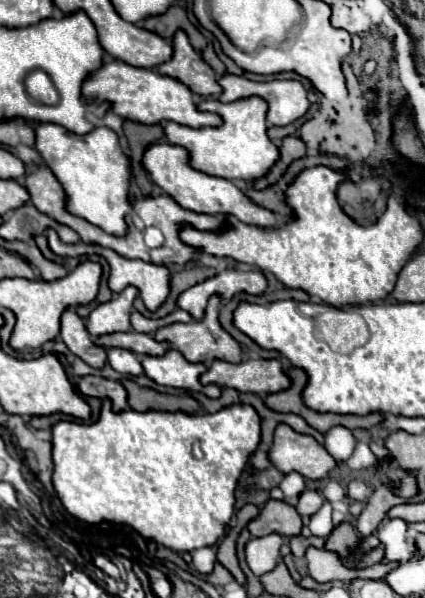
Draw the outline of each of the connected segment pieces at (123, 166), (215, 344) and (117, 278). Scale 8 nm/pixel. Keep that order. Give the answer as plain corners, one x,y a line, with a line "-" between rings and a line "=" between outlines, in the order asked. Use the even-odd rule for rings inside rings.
47,123
35,127
35,149
41,153
43,161
63,185
67,195
65,209
89,223
101,227
109,235
127,235
127,213
131,209
129,201
129,157
121,151
119,137
107,129
93,129
89,135
69,135
67,129
47,129
=
211,297
208,301
203,321
171,323
171,325
167,325
163,329
157,329
155,339
157,341
167,341
171,345
171,349
183,353
183,357
187,361
193,361
193,363
211,363
215,359
229,361
229,363
239,363
241,361
241,347
219,323
220,303
220,297
-
221,347
223,347
223,351
221,351
=
93,244
93,254
105,257
111,265
109,289
121,293
125,287
133,285
139,289
141,299
149,311
155,311
169,295
169,269
165,265
145,263
139,259
125,259
111,249
103,249

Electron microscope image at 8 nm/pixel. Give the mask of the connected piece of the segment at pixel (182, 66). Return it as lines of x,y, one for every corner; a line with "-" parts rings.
177,31
173,37
171,61
159,65
159,73
185,83
197,95
221,95
215,71
203,61
203,57
191,47
185,31

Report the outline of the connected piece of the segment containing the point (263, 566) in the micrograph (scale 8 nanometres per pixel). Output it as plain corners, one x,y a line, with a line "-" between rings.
271,533
265,537
253,537
247,543
247,549
245,549
247,563
257,577
275,569
281,553
281,545
283,545
283,537
277,533

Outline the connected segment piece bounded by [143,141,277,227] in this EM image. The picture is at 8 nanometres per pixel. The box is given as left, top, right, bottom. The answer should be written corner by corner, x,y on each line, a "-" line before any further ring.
155,143
145,151
143,165
149,171
155,185
159,185
165,193
169,193
181,207
197,211
197,213
209,213
209,215
225,215
235,217
241,223
257,225
257,227
275,227
277,217
269,209
263,209
255,205
233,181
227,181
223,177
211,177
207,173
201,173
189,165
189,151
177,145
169,143

